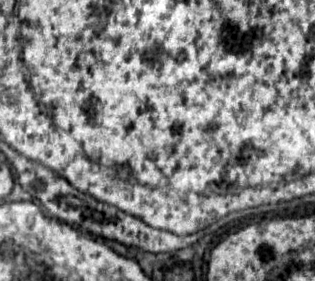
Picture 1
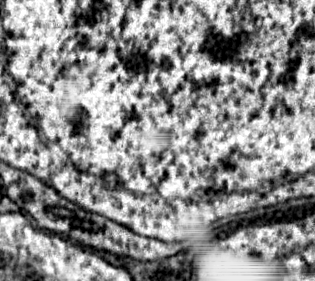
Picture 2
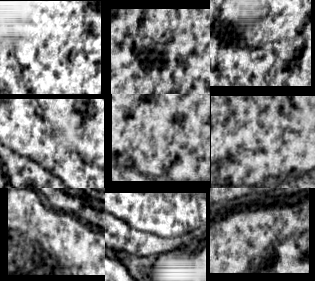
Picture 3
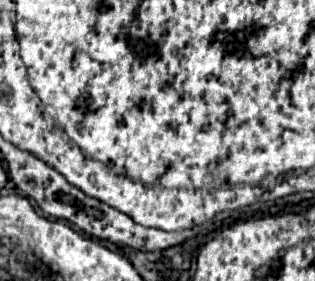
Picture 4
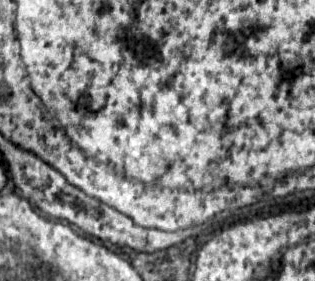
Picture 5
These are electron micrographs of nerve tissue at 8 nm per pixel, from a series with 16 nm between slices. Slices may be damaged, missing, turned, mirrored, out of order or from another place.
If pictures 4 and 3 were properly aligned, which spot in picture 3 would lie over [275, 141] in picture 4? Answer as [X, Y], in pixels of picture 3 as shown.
[275, 143]

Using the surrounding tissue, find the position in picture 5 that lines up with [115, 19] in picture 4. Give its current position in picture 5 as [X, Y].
[115, 19]

